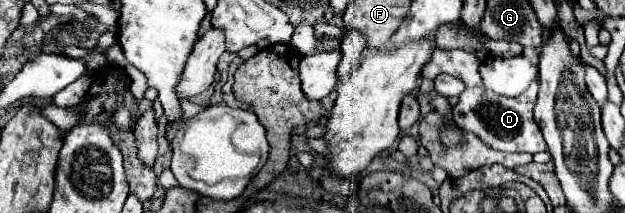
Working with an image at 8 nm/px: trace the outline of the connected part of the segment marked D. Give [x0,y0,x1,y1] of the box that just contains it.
[453,81,547,151]

